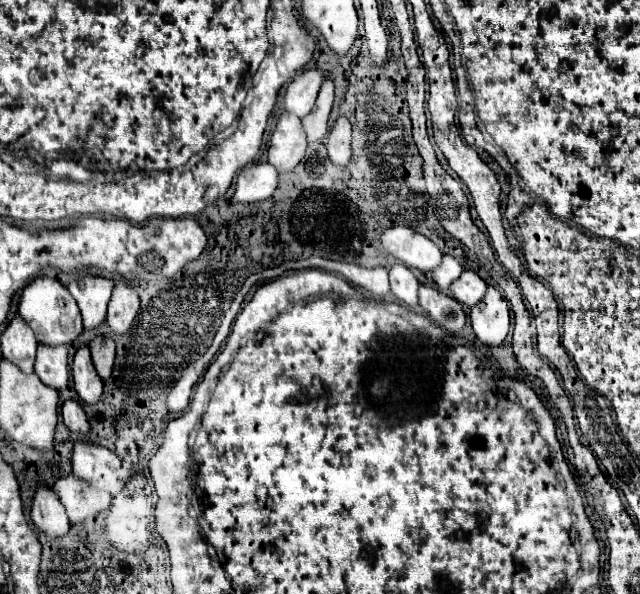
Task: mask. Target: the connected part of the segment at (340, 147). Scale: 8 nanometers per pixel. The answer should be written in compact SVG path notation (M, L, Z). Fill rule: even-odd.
M340 116L330 128L328 140L326 140L328 156L338 166L348 166L350 162L350 136L352 136L350 120L346 116Z

